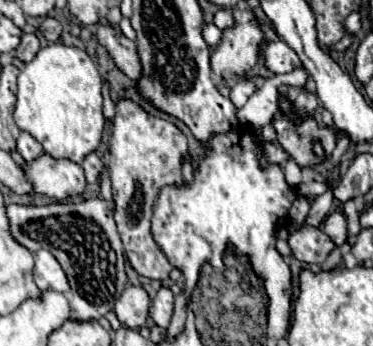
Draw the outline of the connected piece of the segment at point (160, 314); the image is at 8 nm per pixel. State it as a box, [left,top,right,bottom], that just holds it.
[149,286,175,328]

